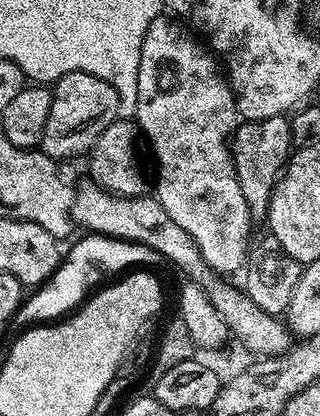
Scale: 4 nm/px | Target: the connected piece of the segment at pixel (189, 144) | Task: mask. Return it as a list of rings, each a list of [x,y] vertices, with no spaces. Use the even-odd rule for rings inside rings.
[[[159,17],[151,21],[147,37],[143,37],[135,122],[140,134],[144,138],[146,135],[153,142],[153,151],[157,154],[155,198],[161,202],[163,209],[167,209],[171,221],[175,221],[175,225],[179,225],[183,233],[193,238],[205,264],[216,274],[229,277],[232,271],[240,272],[246,266],[247,256],[250,254],[251,212],[243,197],[243,189],[239,189],[239,181],[233,168],[233,152],[229,144],[239,126],[237,102],[218,60],[180,22],[165,18]]]

